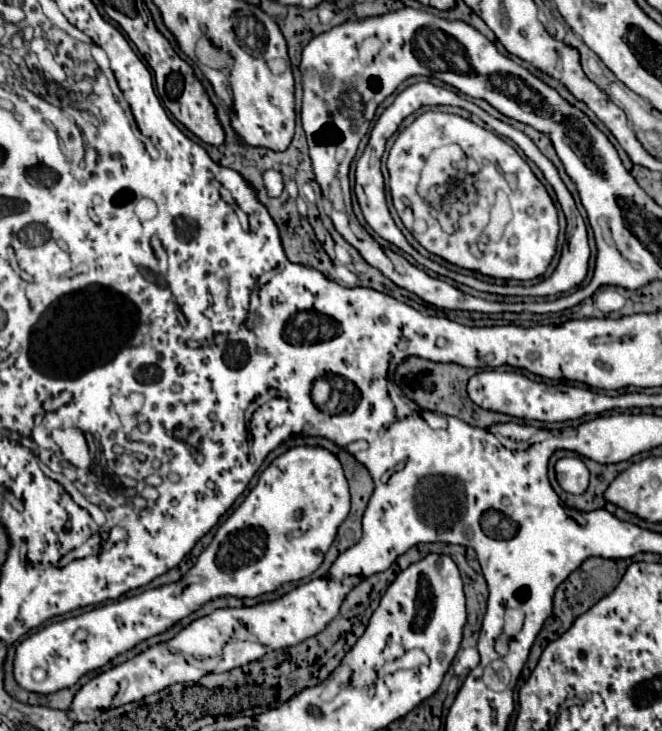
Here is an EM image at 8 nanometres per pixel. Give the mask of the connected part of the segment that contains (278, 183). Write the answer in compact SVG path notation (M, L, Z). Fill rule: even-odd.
M266 170L262 174L264 186L268 190L268 196L280 196L282 194L282 174L276 170Z

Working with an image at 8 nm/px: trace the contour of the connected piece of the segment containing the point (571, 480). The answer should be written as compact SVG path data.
M576 456L560 458L554 464L554 472L556 472L556 480L564 492L582 494L588 488L588 468Z

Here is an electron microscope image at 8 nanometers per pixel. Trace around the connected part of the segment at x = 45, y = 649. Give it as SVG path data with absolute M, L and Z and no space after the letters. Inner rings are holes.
M294 446L282 456L274 458L272 464L260 474L258 484L250 490L246 500L228 516L224 524L218 526L214 540L200 554L198 562L188 570L188 574L170 586L160 586L144 590L136 596L126 596L118 602L94 608L76 618L62 622L52 622L50 626L30 634L16 646L14 656L14 678L20 688L36 694L50 694L62 688L68 688L78 682L90 670L102 668L114 656L134 648L138 642L160 634L174 626L184 616L198 610L212 598L218 596L238 596L238 598L256 598L266 592L274 592L284 582L296 582L310 576L328 552L338 526L350 512L350 491L340 460L322 446ZM42 670L44 678L38 680L36 672Z

